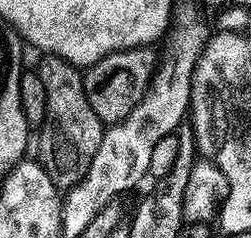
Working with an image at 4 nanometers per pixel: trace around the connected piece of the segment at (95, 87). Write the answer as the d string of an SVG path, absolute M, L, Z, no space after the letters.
M139 47L126 49L123 53L113 53L85 70L84 89L88 101L92 103L92 111L96 111L103 126L120 123L128 115L132 115L135 107L146 98L154 75L160 68L160 60L158 61L157 55L150 49L153 48Z

